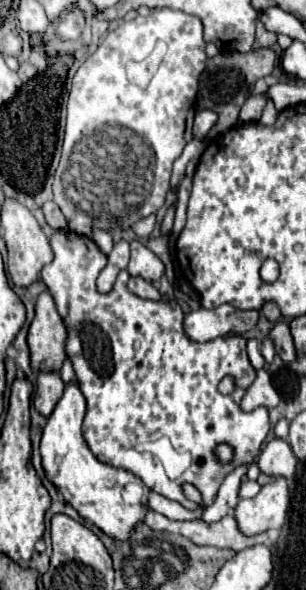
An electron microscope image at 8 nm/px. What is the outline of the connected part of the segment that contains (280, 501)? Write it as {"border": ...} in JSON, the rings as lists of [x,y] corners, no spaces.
{"border":[[[278,476],[264,484],[254,498],[240,500],[236,506],[236,520],[242,534],[260,534],[284,524],[290,504],[288,480]]]}

